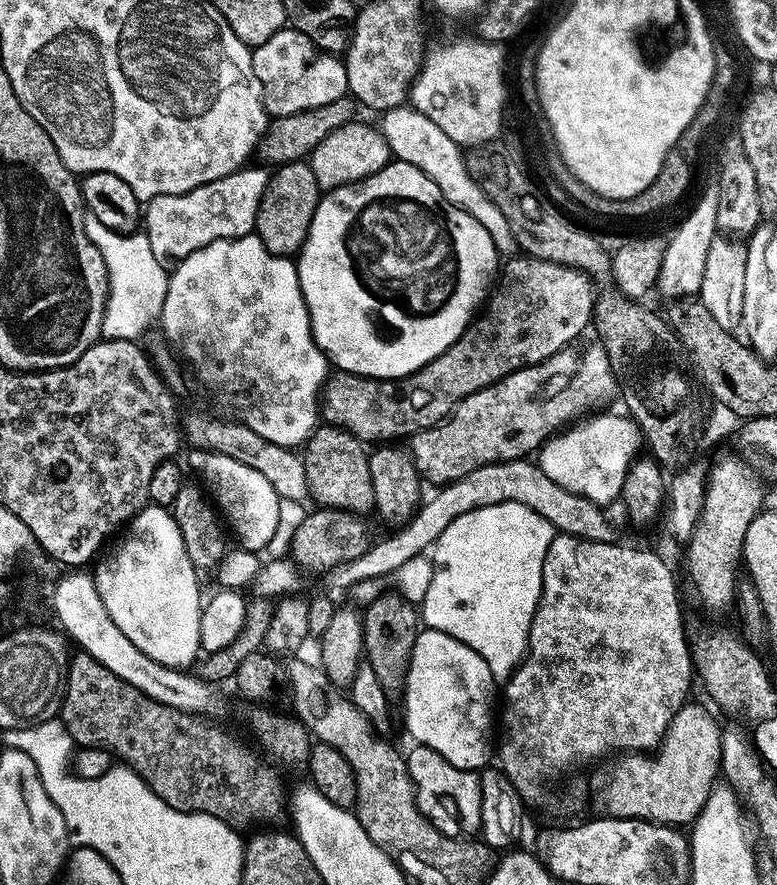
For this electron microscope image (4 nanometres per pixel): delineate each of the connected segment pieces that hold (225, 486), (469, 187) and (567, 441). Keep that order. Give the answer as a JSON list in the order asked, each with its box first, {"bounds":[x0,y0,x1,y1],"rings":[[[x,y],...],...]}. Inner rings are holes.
[{"bounds":[188,449,281,554],"rings":[[[196,449],[190,454],[188,462],[191,468],[202,476],[205,481],[202,482],[206,485],[219,513],[226,522],[228,520],[238,536],[241,549],[257,554],[265,553],[268,544],[278,532],[281,499],[274,486],[262,474],[234,458]]]},{"bounds":[378,106,517,253],"rings":[[[411,106],[395,108],[383,113],[381,120],[384,121],[379,121],[378,127],[384,133],[392,155],[399,163],[409,164],[422,170],[422,174],[426,174],[426,178],[436,183],[438,190],[442,190],[442,194],[451,204],[470,214],[474,222],[482,222],[482,226],[486,226],[486,234],[502,242],[505,253],[517,251],[516,240],[505,215],[494,206],[490,198],[480,189],[478,182],[471,177],[465,153],[459,144],[448,137],[448,133],[438,127],[426,114]]]},{"bounds":[539,414,641,506],"rings":[[[622,414],[596,416],[585,424],[579,424],[552,436],[539,449],[540,469],[546,474],[546,478],[558,482],[562,490],[570,490],[570,494],[578,494],[601,506],[619,501],[624,495],[626,474],[641,455],[640,448],[636,445],[638,427],[635,421]]]}]

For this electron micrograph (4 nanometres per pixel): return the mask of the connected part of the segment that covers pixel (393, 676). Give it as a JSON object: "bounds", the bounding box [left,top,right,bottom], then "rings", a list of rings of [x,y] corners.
{"bounds":[364,594,422,694],"rings":[[[385,594],[366,608],[364,618],[364,654],[367,664],[378,674],[378,682],[389,694],[396,694],[408,681],[412,655],[422,616],[417,605],[397,594]]]}

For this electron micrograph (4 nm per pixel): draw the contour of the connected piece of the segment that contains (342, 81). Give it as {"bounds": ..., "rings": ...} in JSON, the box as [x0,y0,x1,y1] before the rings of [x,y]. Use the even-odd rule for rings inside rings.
{"bounds":[252,28,349,119],"rings":[[[285,28],[276,33],[272,39],[253,51],[252,61],[255,77],[262,83],[264,107],[272,111],[275,119],[329,106],[349,95],[347,65],[337,55],[319,49],[308,36],[302,35],[296,29]]]}

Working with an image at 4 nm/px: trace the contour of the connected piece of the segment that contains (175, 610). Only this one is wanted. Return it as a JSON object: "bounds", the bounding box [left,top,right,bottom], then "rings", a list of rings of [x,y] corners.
{"bounds":[94,506,202,669],"rings":[[[145,506],[127,525],[123,536],[116,553],[109,560],[101,559],[100,569],[94,572],[98,594],[110,618],[147,658],[164,667],[191,669],[202,656],[201,577],[190,562],[175,515],[166,508]]]}

